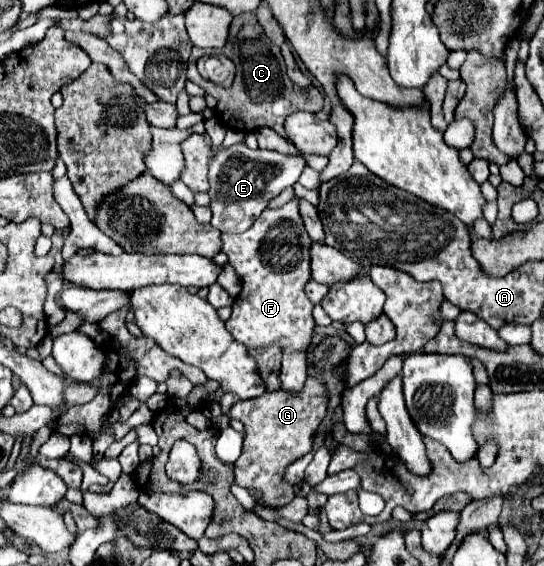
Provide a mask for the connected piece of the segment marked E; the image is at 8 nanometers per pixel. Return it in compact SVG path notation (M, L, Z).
M244 143L220 147L212 153L212 163L208 163L208 195L212 211L210 223L222 233L246 231L266 209L268 201L274 199L282 189L294 185L302 169L308 165L302 155L284 155L270 149L248 149Z

